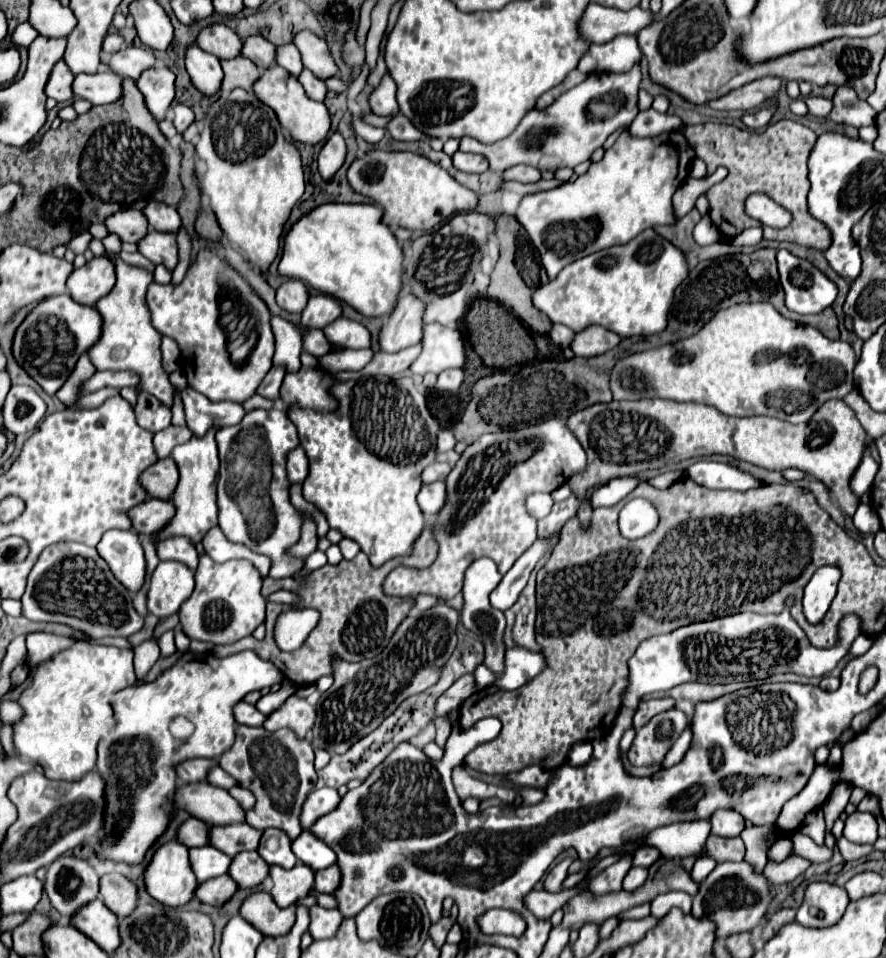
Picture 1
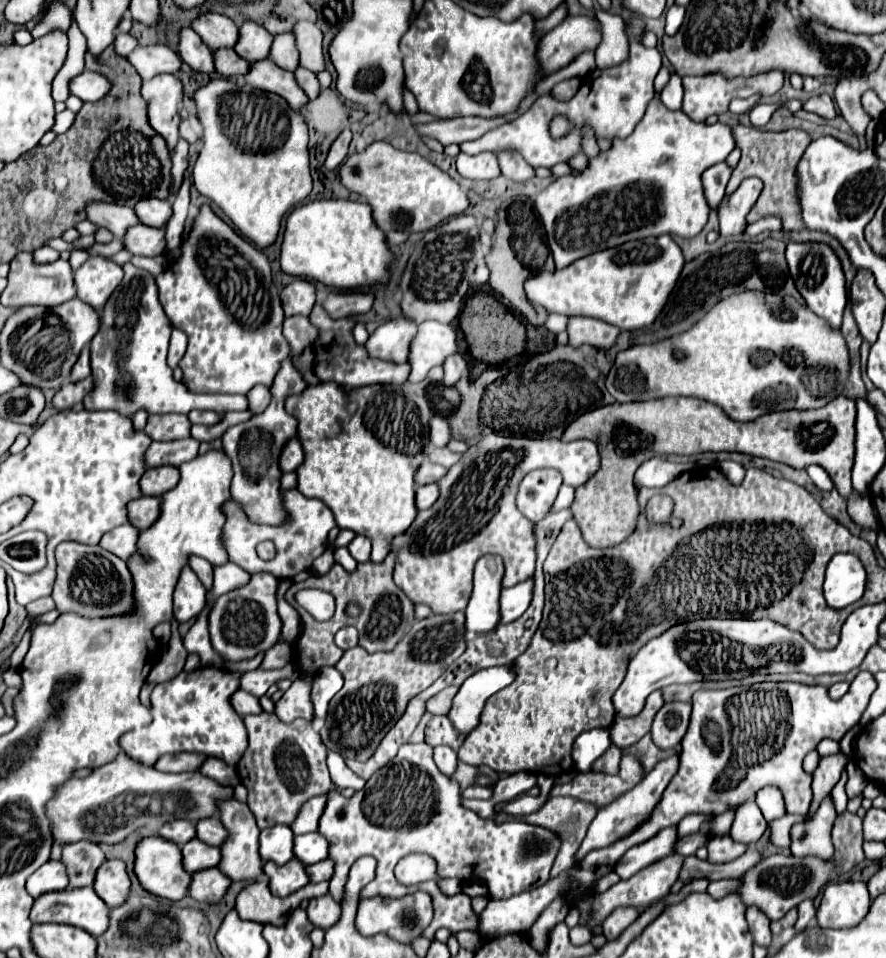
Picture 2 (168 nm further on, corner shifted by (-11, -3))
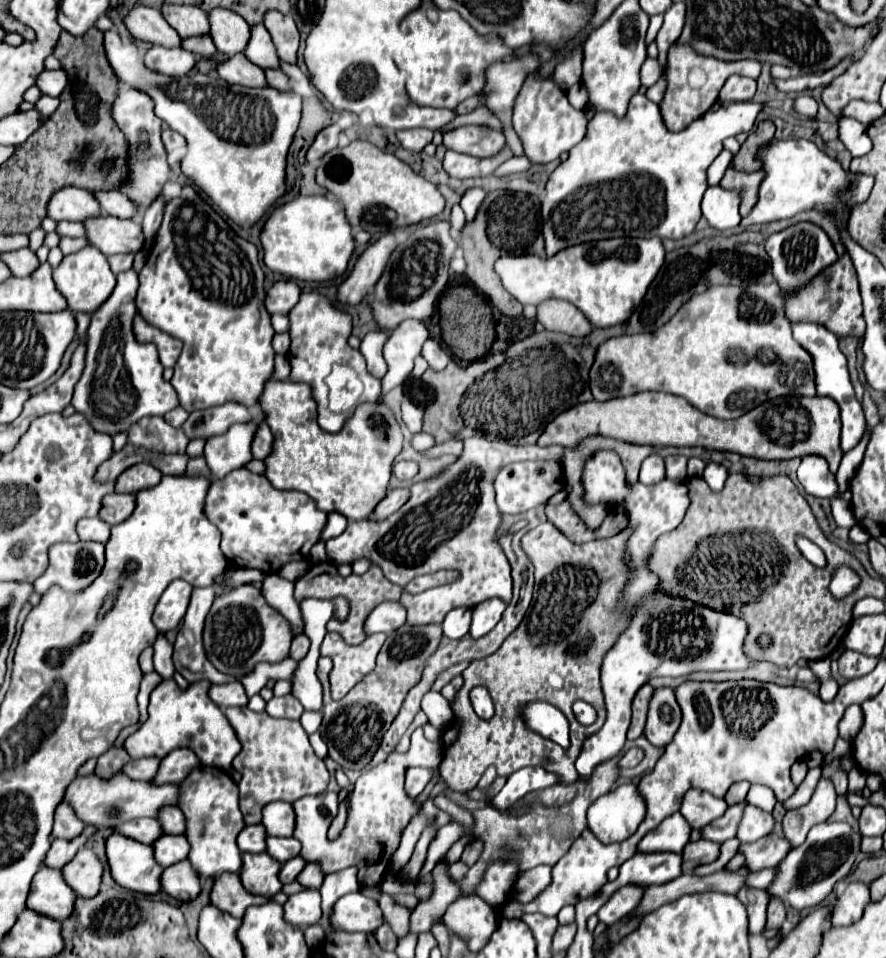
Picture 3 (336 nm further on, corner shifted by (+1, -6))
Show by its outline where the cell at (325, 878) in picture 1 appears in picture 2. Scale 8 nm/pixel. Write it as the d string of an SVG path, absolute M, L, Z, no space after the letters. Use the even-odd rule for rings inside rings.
M322 859L322 863L306 865L306 871L310 875L310 883L330 881L332 879L332 873L334 873L334 863L330 859Z

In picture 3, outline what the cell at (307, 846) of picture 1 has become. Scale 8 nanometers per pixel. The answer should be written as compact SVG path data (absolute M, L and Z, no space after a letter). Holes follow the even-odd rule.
M270 836L266 842L268 842L268 850L266 852L274 860L278 860L280 864L288 862L290 858L296 858L300 854L300 850L302 850L302 844L296 838L272 838Z

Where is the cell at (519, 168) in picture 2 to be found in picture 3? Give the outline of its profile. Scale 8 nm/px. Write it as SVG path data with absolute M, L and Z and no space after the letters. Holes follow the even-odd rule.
M462 126L444 134L444 146L476 158L492 158L506 146L504 134L488 126Z

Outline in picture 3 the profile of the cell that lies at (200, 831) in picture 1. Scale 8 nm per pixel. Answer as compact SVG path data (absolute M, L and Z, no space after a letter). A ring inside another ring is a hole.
M140 818L138 822L128 822L126 826L120 826L118 832L144 844L154 844L164 834L160 828L160 822L154 818Z

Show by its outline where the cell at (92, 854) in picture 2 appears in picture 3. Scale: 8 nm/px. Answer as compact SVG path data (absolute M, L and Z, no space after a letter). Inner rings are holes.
M60 802L56 816L54 816L52 836L64 838L64 840L74 840L82 834L82 830L84 830L84 826L82 826L82 822L78 822L78 818L74 818L74 812L70 810L70 806Z

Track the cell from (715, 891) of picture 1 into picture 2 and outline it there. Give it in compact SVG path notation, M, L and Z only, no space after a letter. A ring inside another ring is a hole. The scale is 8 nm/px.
M772 855L762 859L754 869L742 877L742 895L746 905L758 905L772 921L784 917L792 907L798 907L806 899L816 899L820 889L830 883L838 873L838 863L834 859L820 859L814 855L794 857L794 855Z

